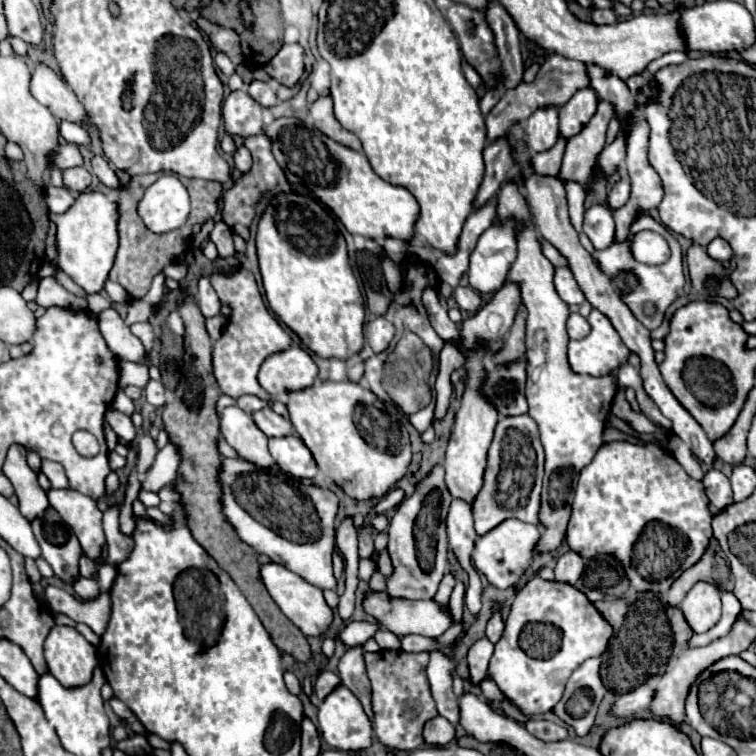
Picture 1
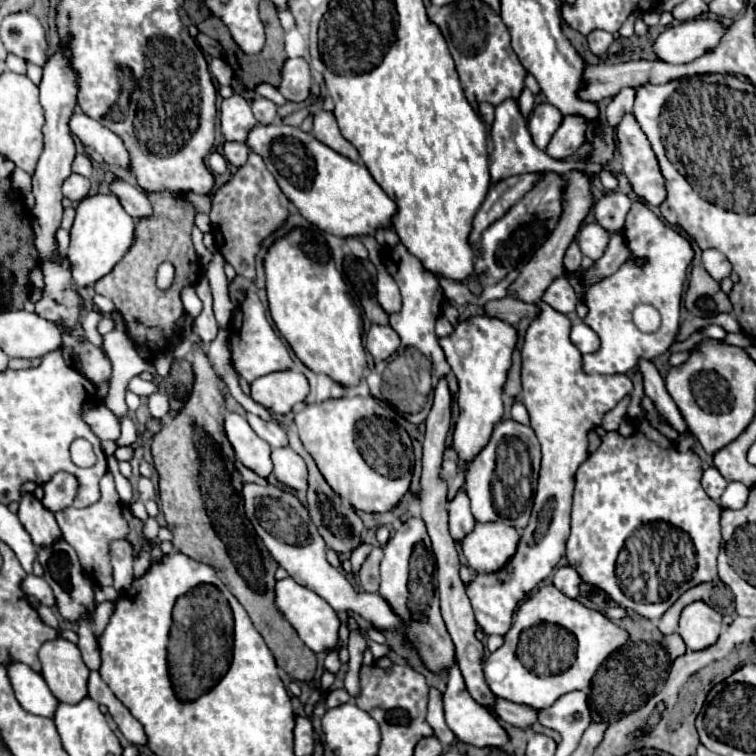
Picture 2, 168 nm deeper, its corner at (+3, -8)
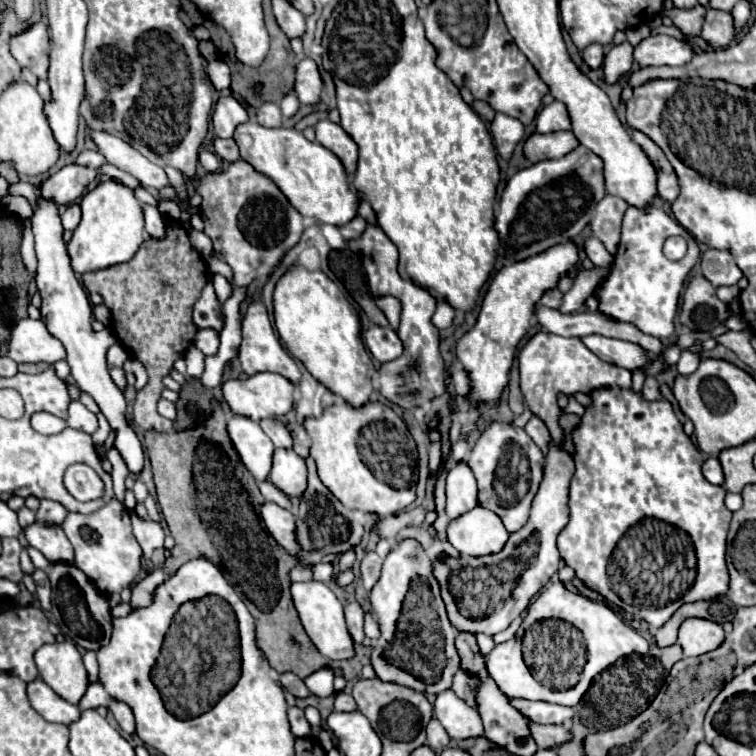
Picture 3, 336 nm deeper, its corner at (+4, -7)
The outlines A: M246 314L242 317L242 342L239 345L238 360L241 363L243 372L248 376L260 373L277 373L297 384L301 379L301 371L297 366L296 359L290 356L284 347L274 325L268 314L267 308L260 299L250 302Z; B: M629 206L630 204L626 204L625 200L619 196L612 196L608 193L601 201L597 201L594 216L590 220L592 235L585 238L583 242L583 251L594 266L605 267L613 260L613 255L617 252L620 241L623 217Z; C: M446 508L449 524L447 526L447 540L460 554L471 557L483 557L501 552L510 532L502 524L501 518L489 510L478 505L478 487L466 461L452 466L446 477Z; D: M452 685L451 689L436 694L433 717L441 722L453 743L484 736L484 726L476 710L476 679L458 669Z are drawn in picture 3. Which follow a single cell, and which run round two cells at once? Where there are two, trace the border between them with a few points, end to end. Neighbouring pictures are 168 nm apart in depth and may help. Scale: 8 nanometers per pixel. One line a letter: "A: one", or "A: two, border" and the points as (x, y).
A: one
B: two, border (592, 235), (602, 244), (612, 255)
C: two, border (478, 505), (464, 511), (451, 520)
D: two, border (451, 689), (467, 703), (475, 707)

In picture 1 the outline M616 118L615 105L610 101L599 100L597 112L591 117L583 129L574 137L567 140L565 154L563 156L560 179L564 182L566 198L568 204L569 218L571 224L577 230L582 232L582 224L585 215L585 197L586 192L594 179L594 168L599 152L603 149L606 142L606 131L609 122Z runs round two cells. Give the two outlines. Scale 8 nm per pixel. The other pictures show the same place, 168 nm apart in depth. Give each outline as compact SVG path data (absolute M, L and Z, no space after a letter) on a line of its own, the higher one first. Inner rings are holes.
M599 100L597 112L583 129L567 140L560 179L572 179L589 189L594 179L594 168L599 152L606 142L609 122L616 118L615 105Z
M566 179L563 181L566 190L566 198L568 204L569 218L571 224L577 230L582 232L582 224L585 215L585 197L588 189L581 186L581 183Z

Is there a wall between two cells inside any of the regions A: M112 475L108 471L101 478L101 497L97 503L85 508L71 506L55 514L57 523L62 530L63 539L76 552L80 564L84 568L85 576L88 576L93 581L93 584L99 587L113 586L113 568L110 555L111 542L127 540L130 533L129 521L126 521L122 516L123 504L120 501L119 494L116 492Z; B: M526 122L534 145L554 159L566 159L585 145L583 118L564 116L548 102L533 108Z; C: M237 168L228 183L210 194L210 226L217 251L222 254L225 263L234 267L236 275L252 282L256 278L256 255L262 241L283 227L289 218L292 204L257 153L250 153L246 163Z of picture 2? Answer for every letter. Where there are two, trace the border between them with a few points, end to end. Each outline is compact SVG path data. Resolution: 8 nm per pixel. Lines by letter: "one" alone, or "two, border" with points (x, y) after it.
A: one
B: two, border (565, 116), (554, 131), (545, 149)
C: one

